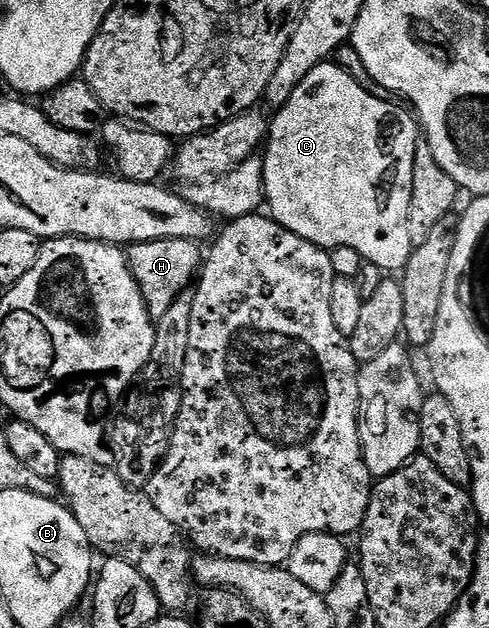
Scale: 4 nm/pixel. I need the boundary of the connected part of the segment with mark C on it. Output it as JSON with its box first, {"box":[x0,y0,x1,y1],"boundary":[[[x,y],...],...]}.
{"box":[263,63,419,275],"boundary":[[[326,63],[315,67],[315,71],[311,71],[311,75],[307,75],[307,79],[303,79],[303,83],[299,83],[295,87],[295,91],[291,91],[291,99],[287,99],[287,103],[274,112],[277,114],[272,114],[267,144],[263,149],[265,200],[273,220],[287,231],[321,246],[326,251],[332,251],[339,247],[351,247],[354,251],[359,251],[359,255],[365,262],[375,264],[386,274],[397,275],[409,264],[415,248],[411,243],[411,231],[409,230],[409,208],[413,198],[411,187],[413,186],[413,172],[415,171],[415,159],[419,144],[419,125],[414,114],[408,108],[405,108],[406,110],[400,109],[399,106],[384,101],[384,99],[389,100],[384,96],[381,96],[382,98],[376,97],[375,94],[369,92],[373,91],[354,79],[340,63]]]}

